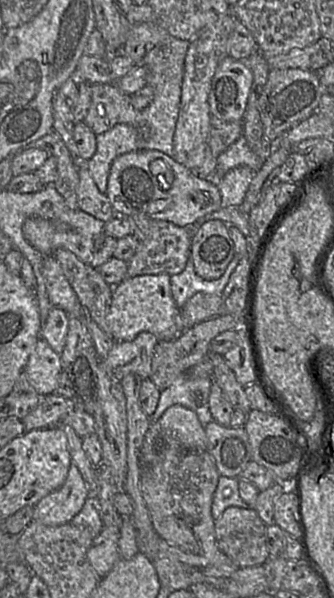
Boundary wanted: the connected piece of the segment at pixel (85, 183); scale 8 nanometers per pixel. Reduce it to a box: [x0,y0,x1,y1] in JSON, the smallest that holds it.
[76,161,115,222]

